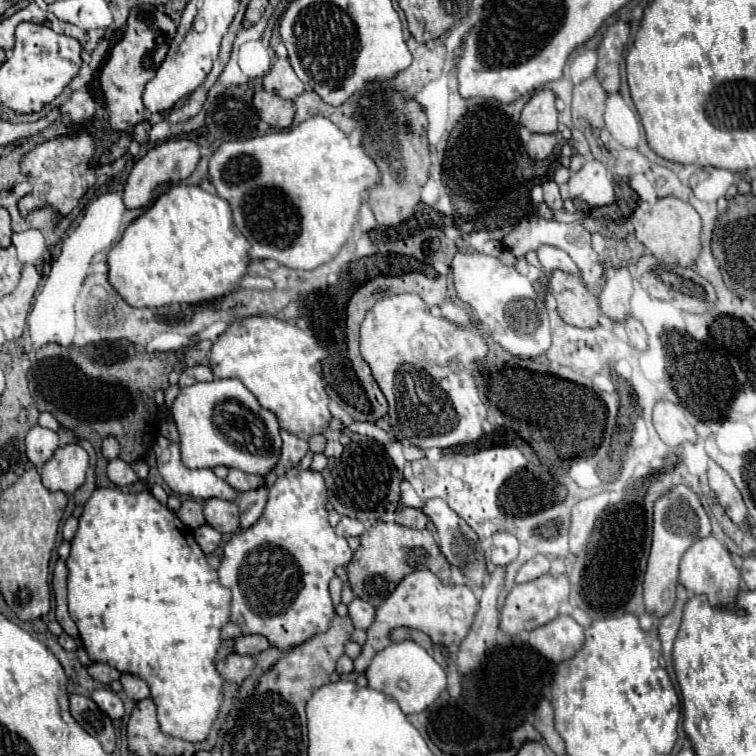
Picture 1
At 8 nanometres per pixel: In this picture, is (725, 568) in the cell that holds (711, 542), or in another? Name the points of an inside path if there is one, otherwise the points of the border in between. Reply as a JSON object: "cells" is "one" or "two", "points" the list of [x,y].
{"cells":"one","points":[[714,557]]}

